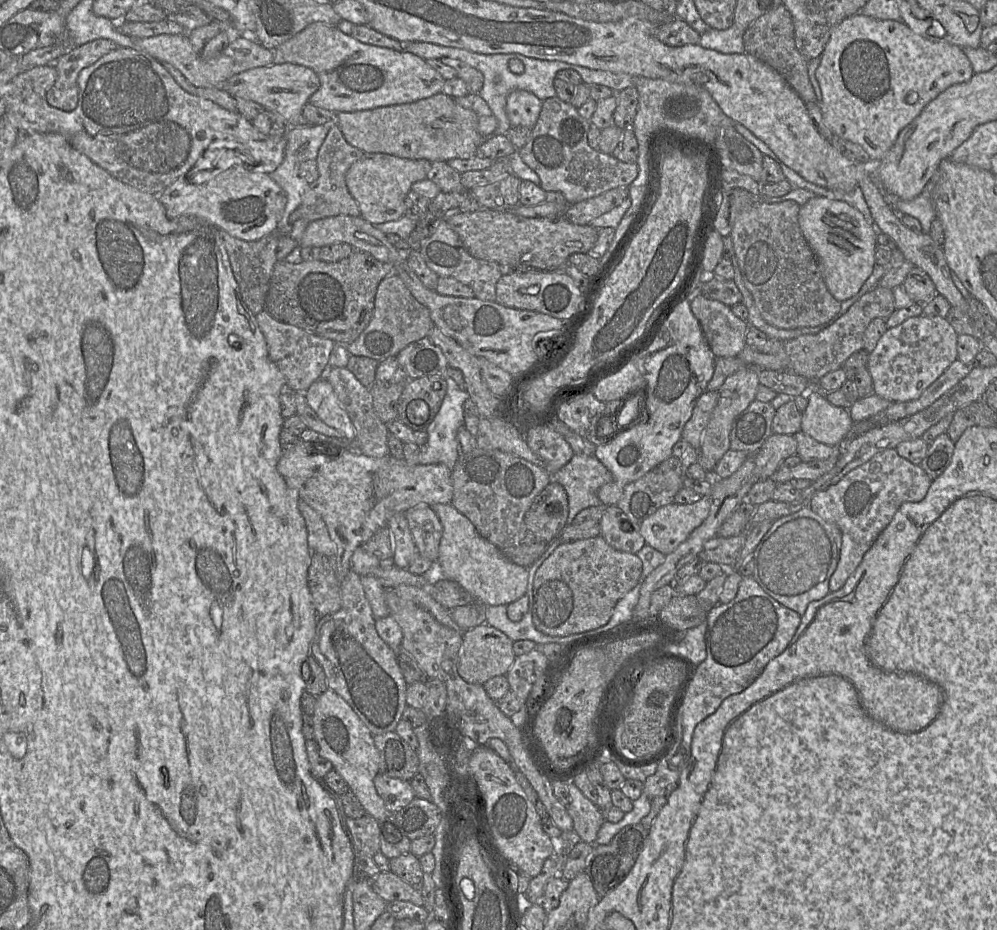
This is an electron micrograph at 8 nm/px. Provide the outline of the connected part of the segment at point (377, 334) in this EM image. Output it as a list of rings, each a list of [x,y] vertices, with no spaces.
[[[392,273],[385,277],[377,288],[370,323],[355,341],[346,346],[351,355],[382,361],[390,356],[396,356],[410,343],[429,337],[433,326],[428,308],[412,295],[396,273]]]

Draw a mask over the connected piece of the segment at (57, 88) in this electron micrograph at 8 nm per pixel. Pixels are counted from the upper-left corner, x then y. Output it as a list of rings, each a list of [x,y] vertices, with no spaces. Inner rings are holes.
[[[97,39],[60,56],[56,67],[58,77],[46,94],[47,102],[63,111],[73,111],[79,99],[77,81],[80,72],[117,48],[118,45],[111,40]]]

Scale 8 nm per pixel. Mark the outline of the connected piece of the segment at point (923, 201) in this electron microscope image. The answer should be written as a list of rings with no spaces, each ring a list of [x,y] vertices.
[[[931,181],[911,200],[902,200],[896,196],[887,196],[887,199],[894,205],[899,215],[916,218],[921,224],[922,233],[929,233],[932,222],[936,219],[936,210],[931,197]]]

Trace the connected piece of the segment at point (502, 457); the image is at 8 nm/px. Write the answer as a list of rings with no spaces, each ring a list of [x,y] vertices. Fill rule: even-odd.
[[[476,448],[459,455],[452,469],[451,504],[474,525],[478,533],[494,544],[506,557],[522,567],[530,567],[548,548],[549,543],[525,544],[524,516],[534,498],[551,482],[551,475],[542,467],[498,449]]]

